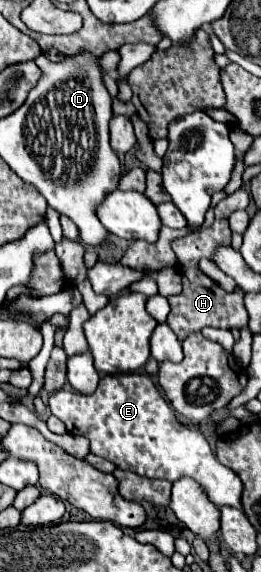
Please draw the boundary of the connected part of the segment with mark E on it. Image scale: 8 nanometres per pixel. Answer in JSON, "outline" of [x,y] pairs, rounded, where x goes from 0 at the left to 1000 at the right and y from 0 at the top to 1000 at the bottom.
{"outline":[[[402,656],[356,691],[211,684],[188,694],[188,715],[249,740],[272,760],[341,767],[349,792],[441,809],[448,820],[640,841],[732,834],[778,851],[816,883],[877,883],[931,893],[931,844],[916,830],[831,806],[793,767],[755,750],[724,750],[678,736],[663,715],[563,656]]]}

